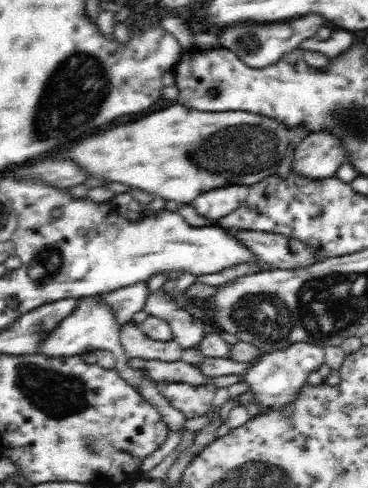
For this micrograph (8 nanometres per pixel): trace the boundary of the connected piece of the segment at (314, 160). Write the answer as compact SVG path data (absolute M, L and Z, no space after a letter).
M314 131L295 149L292 170L314 179L332 177L347 161L348 148L332 131Z

